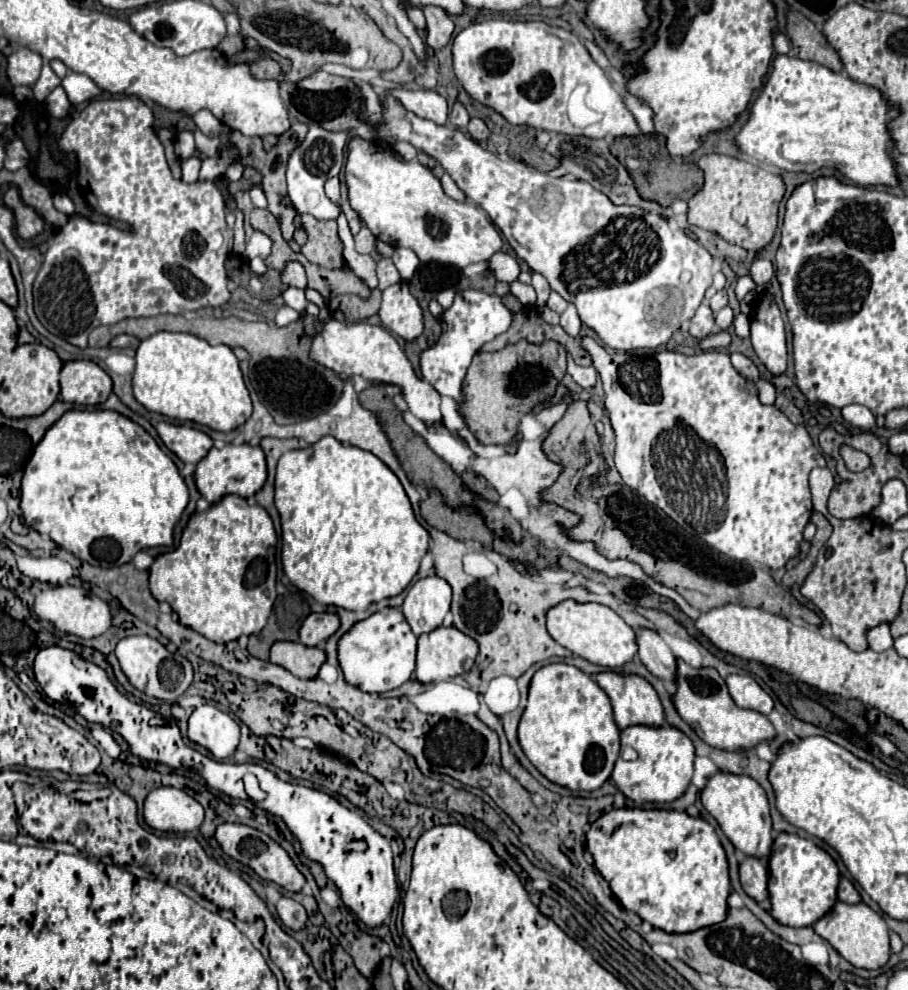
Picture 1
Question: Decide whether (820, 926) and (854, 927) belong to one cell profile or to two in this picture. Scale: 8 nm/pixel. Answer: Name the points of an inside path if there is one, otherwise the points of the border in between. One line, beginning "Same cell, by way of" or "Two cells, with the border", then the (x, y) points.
Same cell, by way of (826, 932)

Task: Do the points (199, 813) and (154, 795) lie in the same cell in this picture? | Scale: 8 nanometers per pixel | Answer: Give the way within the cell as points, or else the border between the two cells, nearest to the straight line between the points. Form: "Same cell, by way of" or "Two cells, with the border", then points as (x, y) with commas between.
Same cell, by way of (191, 812)

